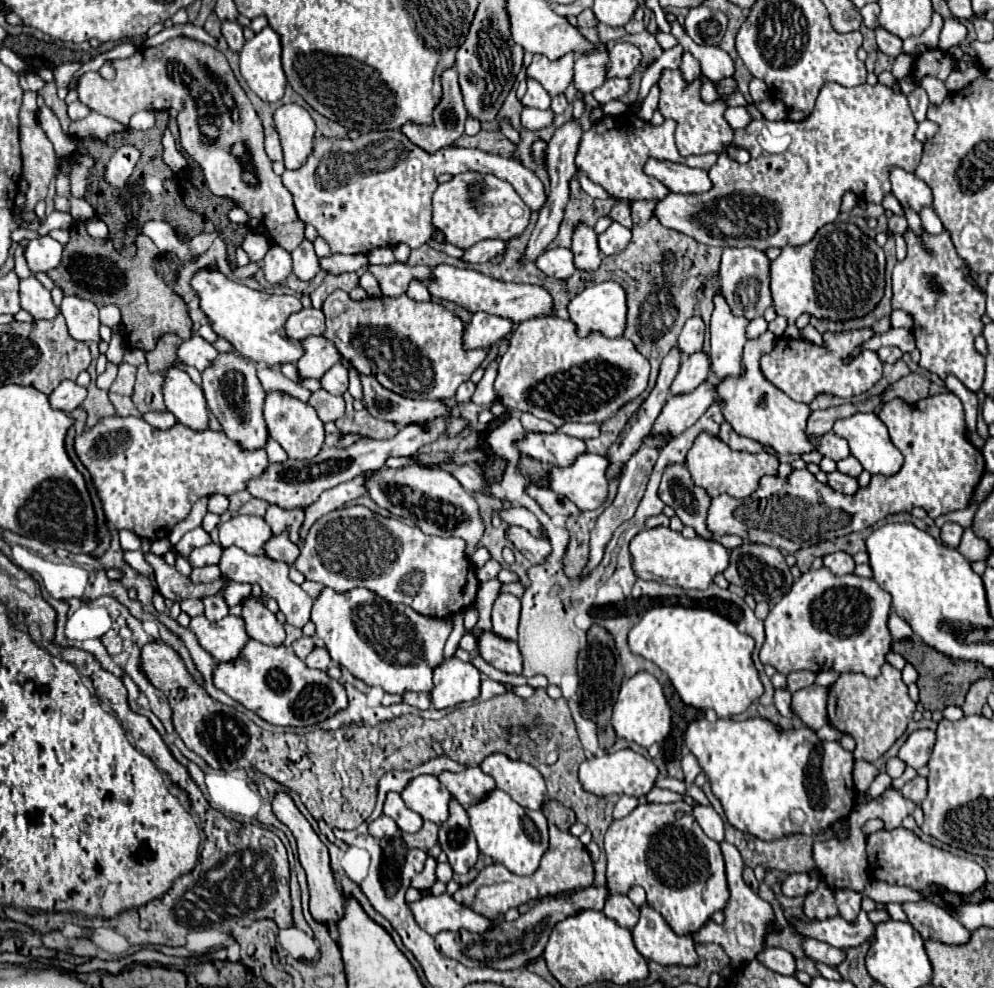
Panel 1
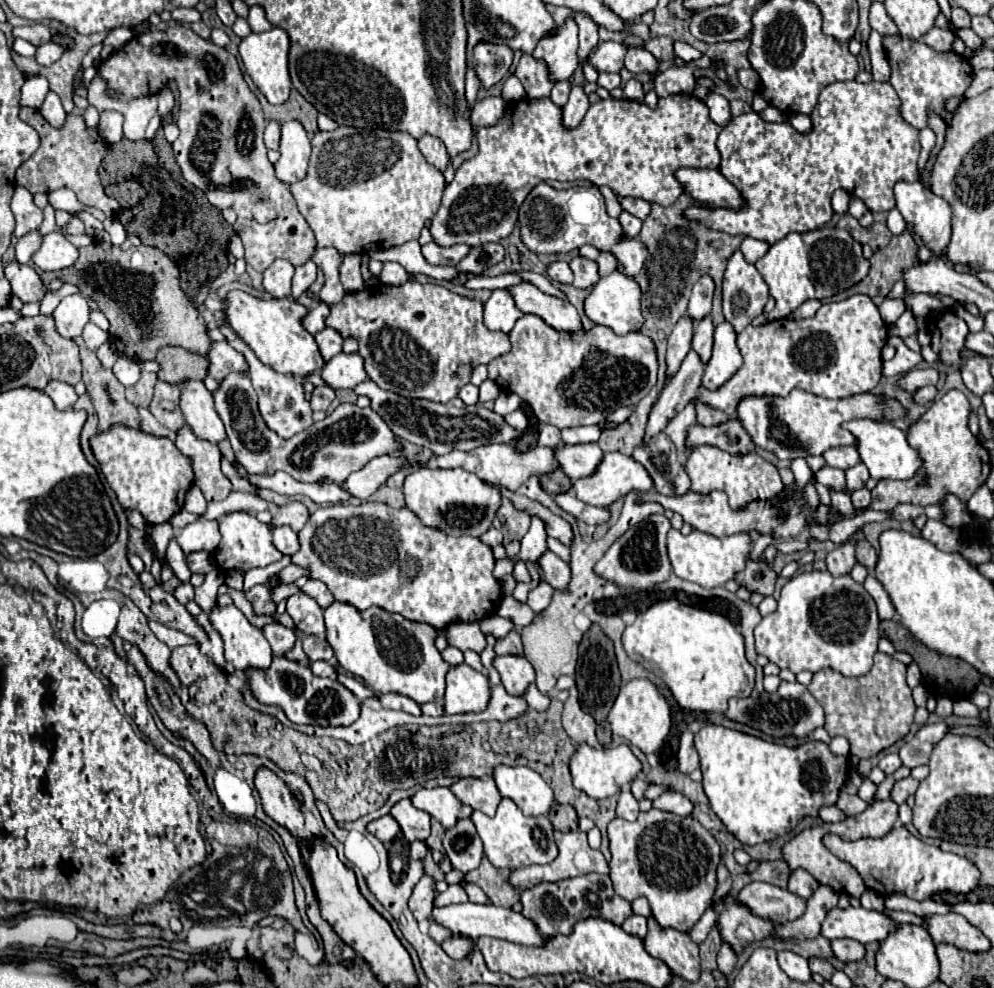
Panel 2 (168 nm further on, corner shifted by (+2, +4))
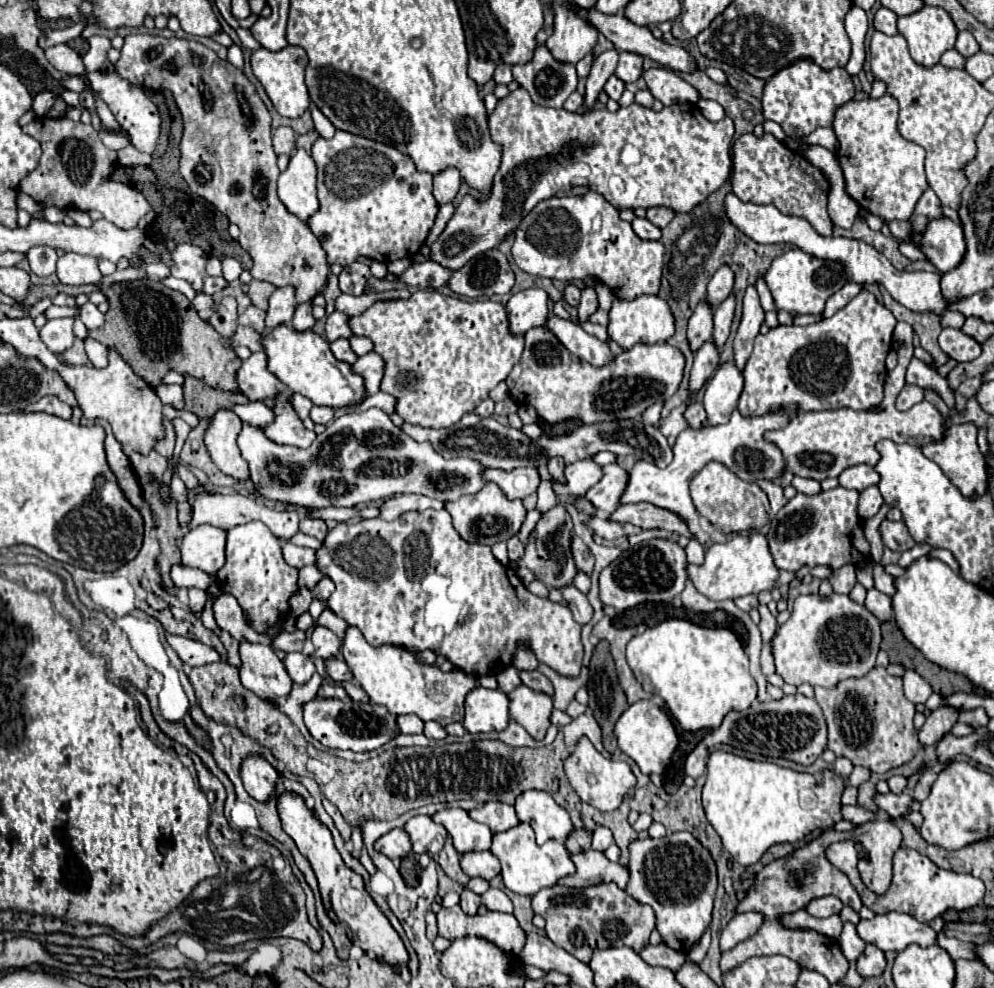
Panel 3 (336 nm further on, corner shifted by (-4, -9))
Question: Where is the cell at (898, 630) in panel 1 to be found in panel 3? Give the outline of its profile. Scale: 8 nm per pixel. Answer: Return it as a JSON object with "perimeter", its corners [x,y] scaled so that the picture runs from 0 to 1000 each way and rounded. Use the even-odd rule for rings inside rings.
{"perimeter":[[[875,596],[873,598],[873,604],[871,604],[871,610],[869,610],[875,620],[879,620],[883,624],[883,629],[895,629],[899,624],[899,618],[897,618],[897,608],[893,602],[885,600],[883,596]]]}

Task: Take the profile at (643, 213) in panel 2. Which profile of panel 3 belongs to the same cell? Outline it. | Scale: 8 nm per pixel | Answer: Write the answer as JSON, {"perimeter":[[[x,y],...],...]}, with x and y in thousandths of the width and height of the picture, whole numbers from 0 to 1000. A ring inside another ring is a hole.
{"perimeter":[[[656,210],[656,212],[650,214],[650,222],[664,232],[668,232],[674,226],[676,220],[678,220],[678,214],[672,212],[672,210]]]}

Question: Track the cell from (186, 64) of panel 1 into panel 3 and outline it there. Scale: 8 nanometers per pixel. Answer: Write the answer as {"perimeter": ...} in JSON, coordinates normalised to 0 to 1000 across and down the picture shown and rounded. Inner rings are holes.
{"perimeter":[[[129,35],[125,39],[123,58],[117,64],[117,74],[135,84],[143,86],[145,90],[169,90],[179,110],[183,112],[185,120],[185,137],[183,137],[183,159],[181,159],[181,177],[189,185],[189,189],[213,205],[223,218],[229,220],[231,226],[241,230],[239,246],[247,252],[256,264],[252,276],[260,284],[270,284],[278,290],[296,288],[298,290],[298,305],[312,305],[316,299],[324,295],[328,288],[328,278],[332,276],[332,268],[328,264],[328,254],[324,252],[320,240],[312,234],[312,230],[296,216],[292,216],[278,197],[278,155],[274,153],[274,139],[272,139],[272,114],[264,100],[258,94],[258,88],[252,84],[249,78],[233,64],[219,60],[219,56],[205,48],[199,41],[189,39],[165,39],[159,35]],[[266,228],[276,228],[282,234],[268,234]]]}

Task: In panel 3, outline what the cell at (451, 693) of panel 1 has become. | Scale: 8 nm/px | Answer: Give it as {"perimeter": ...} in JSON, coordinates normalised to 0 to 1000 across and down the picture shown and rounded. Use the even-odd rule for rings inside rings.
{"perimeter":[[[481,693],[469,703],[465,734],[471,742],[505,740],[511,728],[511,705],[507,701]]]}

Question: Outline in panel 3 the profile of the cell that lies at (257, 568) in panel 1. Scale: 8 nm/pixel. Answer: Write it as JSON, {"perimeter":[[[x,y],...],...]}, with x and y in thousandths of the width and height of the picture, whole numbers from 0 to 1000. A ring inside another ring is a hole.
{"perimeter":[[[316,631],[316,635],[314,635],[314,645],[312,645],[312,647],[314,647],[316,655],[318,655],[316,665],[328,667],[328,665],[340,665],[340,663],[342,663],[342,659],[340,659],[342,647],[340,647],[340,643],[336,643],[332,637]]]}

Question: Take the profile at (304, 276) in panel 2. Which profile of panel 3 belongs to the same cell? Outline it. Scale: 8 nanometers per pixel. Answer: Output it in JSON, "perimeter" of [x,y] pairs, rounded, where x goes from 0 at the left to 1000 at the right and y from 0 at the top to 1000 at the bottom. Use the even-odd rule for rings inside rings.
{"perimeter":[[[308,305],[308,307],[300,307],[298,309],[298,317],[296,317],[296,323],[294,323],[294,331],[298,335],[308,335],[308,333],[314,333],[316,329],[316,321],[314,321],[314,307]]]}

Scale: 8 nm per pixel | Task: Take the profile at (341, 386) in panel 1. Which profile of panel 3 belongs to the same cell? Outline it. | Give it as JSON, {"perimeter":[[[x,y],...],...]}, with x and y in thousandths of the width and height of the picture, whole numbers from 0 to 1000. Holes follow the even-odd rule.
{"perimeter":[[[374,355],[366,361],[360,361],[360,365],[354,369],[354,373],[368,386],[368,400],[376,400],[384,386],[384,376],[386,376],[384,361]]]}

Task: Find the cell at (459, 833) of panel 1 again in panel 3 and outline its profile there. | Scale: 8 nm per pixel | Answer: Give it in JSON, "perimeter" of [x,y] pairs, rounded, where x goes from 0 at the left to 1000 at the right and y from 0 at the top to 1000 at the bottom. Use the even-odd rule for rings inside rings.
{"perimeter":[[[493,861],[465,863],[463,878],[471,888],[485,888],[489,892],[503,884],[503,871]]]}

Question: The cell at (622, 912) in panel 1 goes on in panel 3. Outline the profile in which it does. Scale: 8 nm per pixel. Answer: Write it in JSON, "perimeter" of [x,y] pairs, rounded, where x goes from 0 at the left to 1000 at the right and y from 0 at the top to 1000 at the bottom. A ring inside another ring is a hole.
{"perimeter":[[[648,956],[642,965],[650,975],[654,977],[662,977],[662,979],[670,979],[674,983],[680,983],[688,973],[690,973],[690,967],[684,965],[684,963],[678,963],[674,961],[672,956]]]}

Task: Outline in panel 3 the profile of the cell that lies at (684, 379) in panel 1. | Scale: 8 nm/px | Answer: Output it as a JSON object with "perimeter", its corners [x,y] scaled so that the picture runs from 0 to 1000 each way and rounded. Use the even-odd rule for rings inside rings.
{"perimeter":[[[734,299],[730,305],[726,305],[718,315],[718,335],[716,335],[716,345],[722,353],[726,353],[726,349],[730,347],[732,339],[734,339],[734,329],[736,329],[736,321],[738,321],[738,299]]]}

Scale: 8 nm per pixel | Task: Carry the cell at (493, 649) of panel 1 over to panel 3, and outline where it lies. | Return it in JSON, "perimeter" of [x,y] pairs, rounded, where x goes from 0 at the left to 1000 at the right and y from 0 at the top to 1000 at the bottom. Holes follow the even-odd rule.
{"perimeter":[[[527,691],[517,697],[517,701],[511,701],[513,705],[513,724],[539,748],[545,748],[551,734],[553,734],[553,722],[555,722],[555,707],[549,701],[537,699],[529,695]]]}

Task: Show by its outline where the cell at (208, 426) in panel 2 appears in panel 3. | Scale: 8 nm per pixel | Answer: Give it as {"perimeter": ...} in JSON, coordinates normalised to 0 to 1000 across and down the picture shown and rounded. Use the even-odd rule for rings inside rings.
{"perimeter":[[[221,414],[219,418],[215,418],[215,422],[211,422],[211,430],[205,438],[205,446],[219,475],[223,475],[227,481],[233,481],[235,485],[249,485],[249,471],[243,465],[241,454],[237,450],[241,432],[243,426],[235,416]]]}

